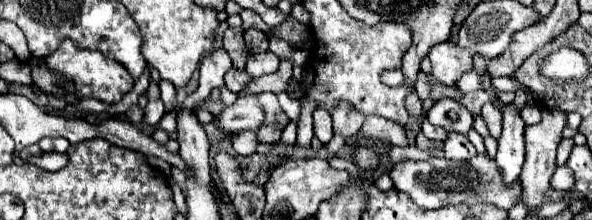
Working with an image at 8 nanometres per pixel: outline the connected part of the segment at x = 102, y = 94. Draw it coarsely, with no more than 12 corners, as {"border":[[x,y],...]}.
{"border":[[63,41],[45,65],[79,99],[119,103],[135,83],[119,61]]}

